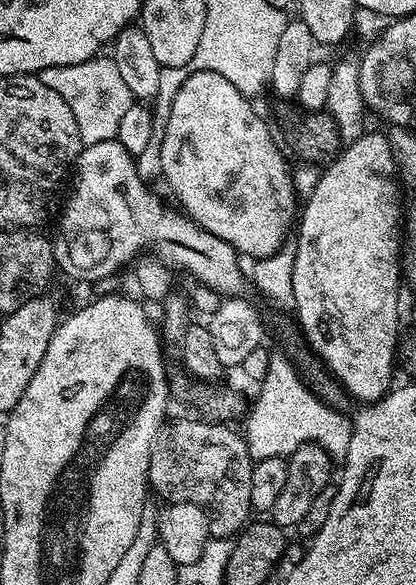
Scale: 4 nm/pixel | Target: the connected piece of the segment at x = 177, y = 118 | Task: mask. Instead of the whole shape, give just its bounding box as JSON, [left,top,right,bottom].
[159,70,299,260]

